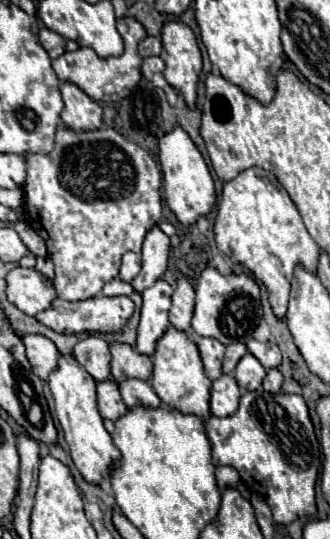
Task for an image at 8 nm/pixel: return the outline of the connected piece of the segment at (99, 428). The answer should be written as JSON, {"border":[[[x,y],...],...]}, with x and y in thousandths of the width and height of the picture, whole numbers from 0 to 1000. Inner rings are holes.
{"border":[[[209,659],[179,662],[173,685],[142,703],[148,722],[167,740],[167,766],[185,785],[185,796],[197,803],[197,818],[209,826],[215,848],[227,866],[245,874],[258,892],[270,896],[306,896],[318,878],[330,874],[330,859],[367,844],[355,829],[342,826],[336,807],[312,792],[312,774],[294,759],[294,737],[288,737],[288,703],[264,692],[258,681],[233,673],[233,666]]]}

